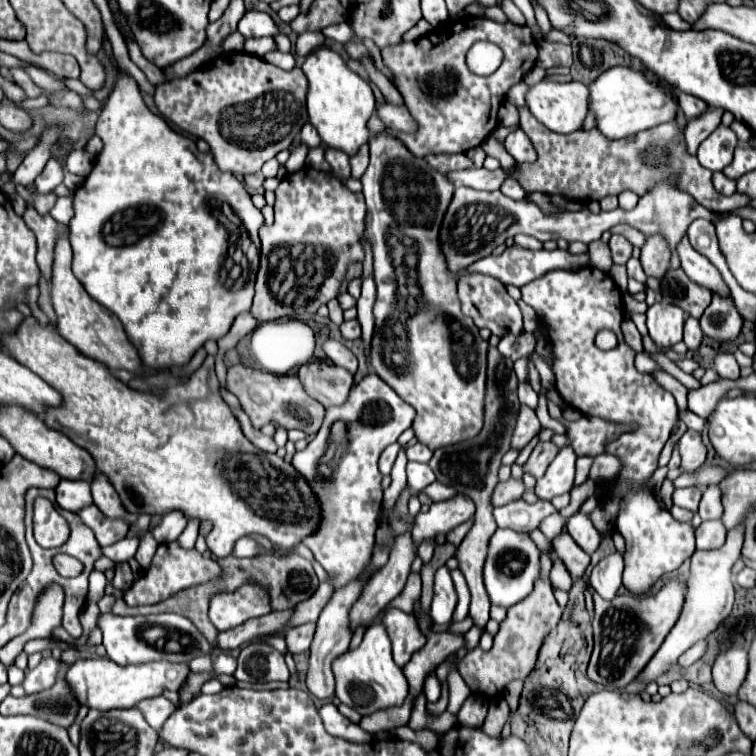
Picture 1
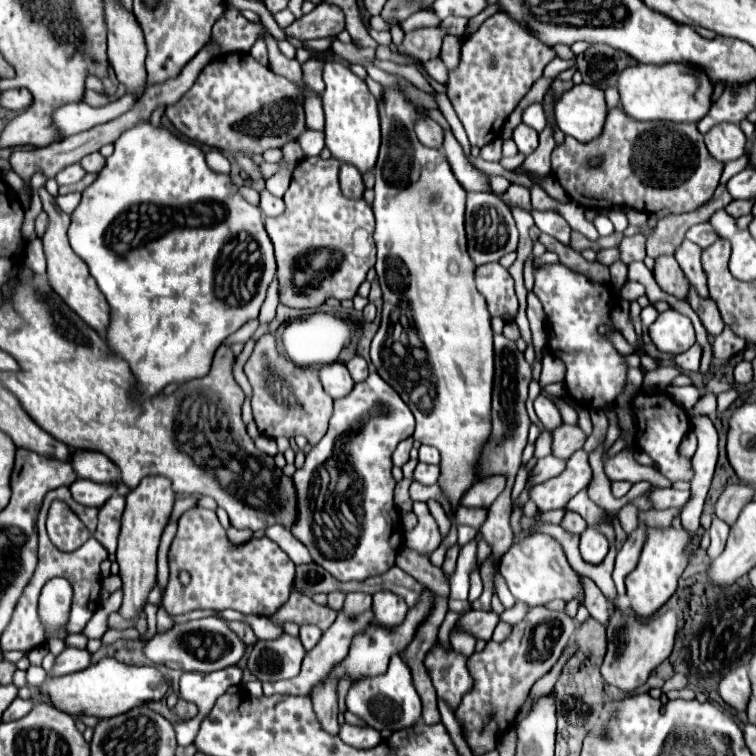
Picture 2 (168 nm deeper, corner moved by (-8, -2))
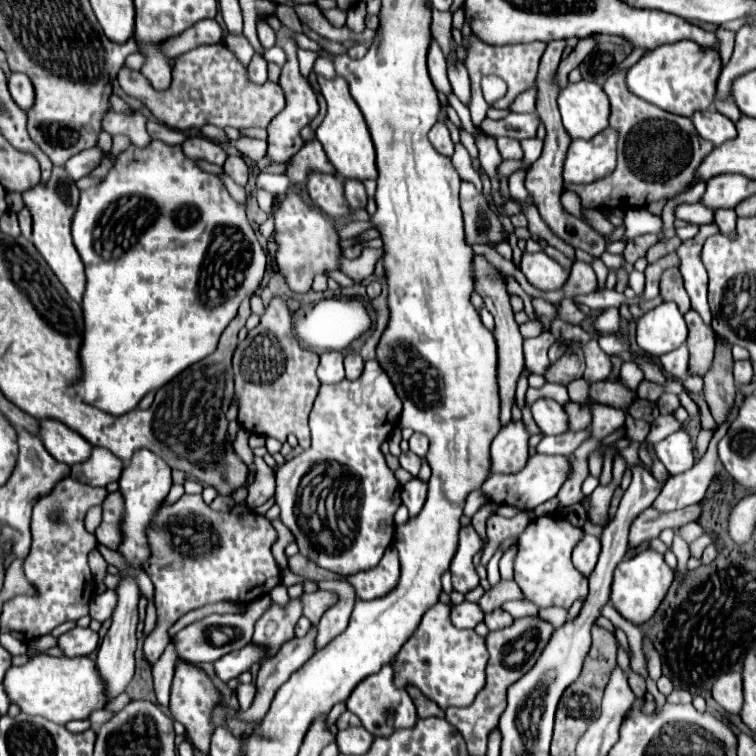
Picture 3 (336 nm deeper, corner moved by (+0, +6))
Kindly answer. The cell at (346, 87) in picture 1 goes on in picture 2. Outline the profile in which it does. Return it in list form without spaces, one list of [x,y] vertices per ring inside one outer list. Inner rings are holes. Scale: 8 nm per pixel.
[[[328,58],[324,62],[324,84],[322,106],[326,116],[326,146],[336,160],[354,164],[360,172],[372,170],[380,148],[380,114],[376,98],[370,94],[366,82],[338,58]]]

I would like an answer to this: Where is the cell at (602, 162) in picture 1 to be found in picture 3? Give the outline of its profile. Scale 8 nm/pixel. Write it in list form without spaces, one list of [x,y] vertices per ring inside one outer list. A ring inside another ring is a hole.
[[[628,68],[614,72],[604,84],[604,92],[608,94],[612,106],[610,126],[620,134],[618,166],[610,176],[602,180],[570,188],[580,196],[582,208],[628,210],[648,206],[650,202],[656,202],[664,196],[682,192],[690,184],[698,164],[714,148],[712,144],[708,144],[708,140],[698,136],[690,118],[664,112],[662,108],[656,108],[654,104],[648,104],[646,100],[640,100],[638,96],[628,92],[626,72]]]

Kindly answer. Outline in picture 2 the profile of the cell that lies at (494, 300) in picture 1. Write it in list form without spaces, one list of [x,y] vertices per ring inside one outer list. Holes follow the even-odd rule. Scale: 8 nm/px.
[[[498,262],[478,266],[474,272],[474,280],[476,280],[476,288],[486,298],[488,312],[492,318],[494,316],[504,318],[506,314],[516,316],[518,298],[514,292],[514,280],[504,266],[500,266]]]

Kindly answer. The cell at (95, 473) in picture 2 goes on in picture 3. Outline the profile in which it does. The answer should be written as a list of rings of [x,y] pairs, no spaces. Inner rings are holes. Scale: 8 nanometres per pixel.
[[[50,418],[40,420],[40,440],[56,460],[70,466],[88,460],[92,450],[92,446],[78,432]]]

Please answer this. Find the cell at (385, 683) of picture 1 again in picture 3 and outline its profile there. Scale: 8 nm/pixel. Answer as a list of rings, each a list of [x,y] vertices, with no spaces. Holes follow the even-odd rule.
[[[386,664],[380,672],[368,676],[366,680],[362,680],[354,688],[350,698],[346,700],[346,706],[348,706],[350,712],[354,712],[360,718],[362,726],[368,732],[372,732],[372,736],[390,736],[394,730],[412,728],[416,724],[416,720],[418,720],[414,702],[408,696],[408,692],[406,690],[398,690],[392,684],[392,668],[390,668],[390,664]]]

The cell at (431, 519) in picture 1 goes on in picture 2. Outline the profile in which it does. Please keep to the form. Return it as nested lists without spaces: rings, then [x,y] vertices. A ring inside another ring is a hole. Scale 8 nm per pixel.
[[[492,476],[492,478],[486,478],[482,482],[476,482],[462,496],[460,506],[464,506],[464,508],[488,508],[488,504],[492,504],[492,500],[502,492],[504,484],[506,484],[506,480],[502,476]]]

